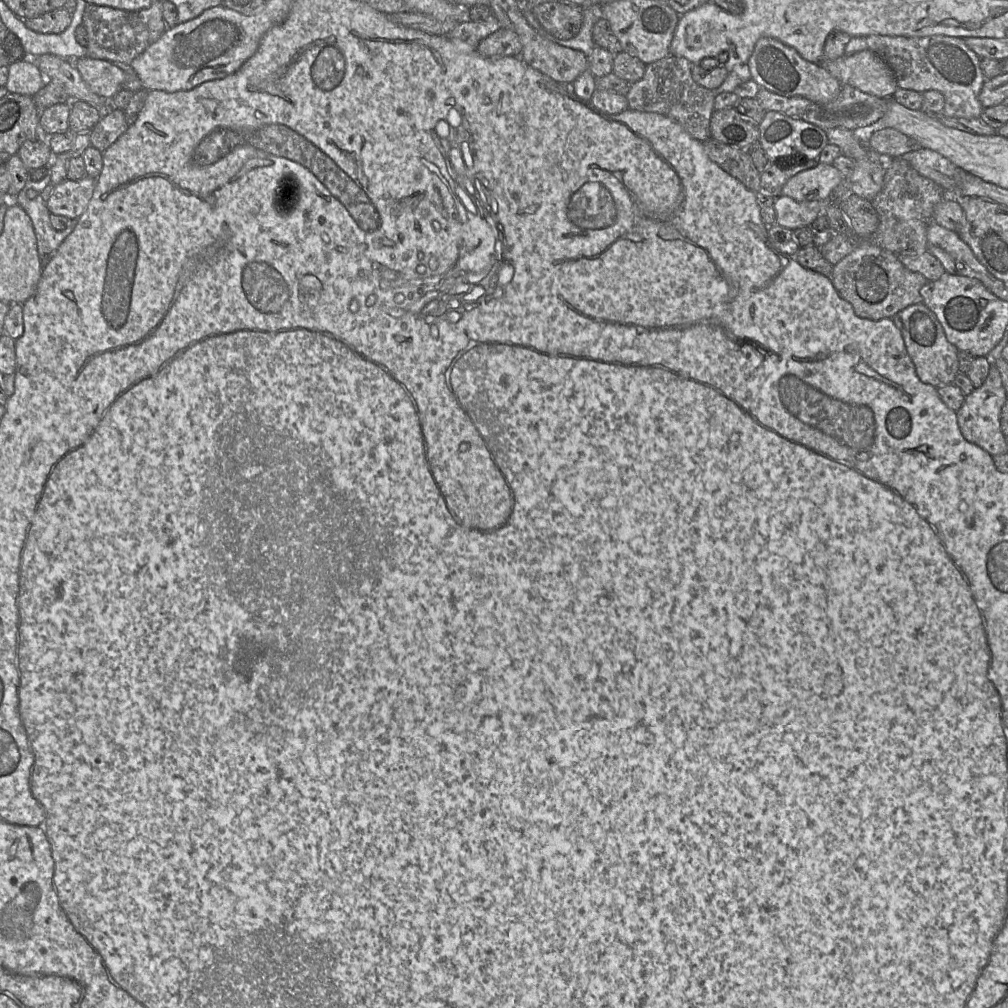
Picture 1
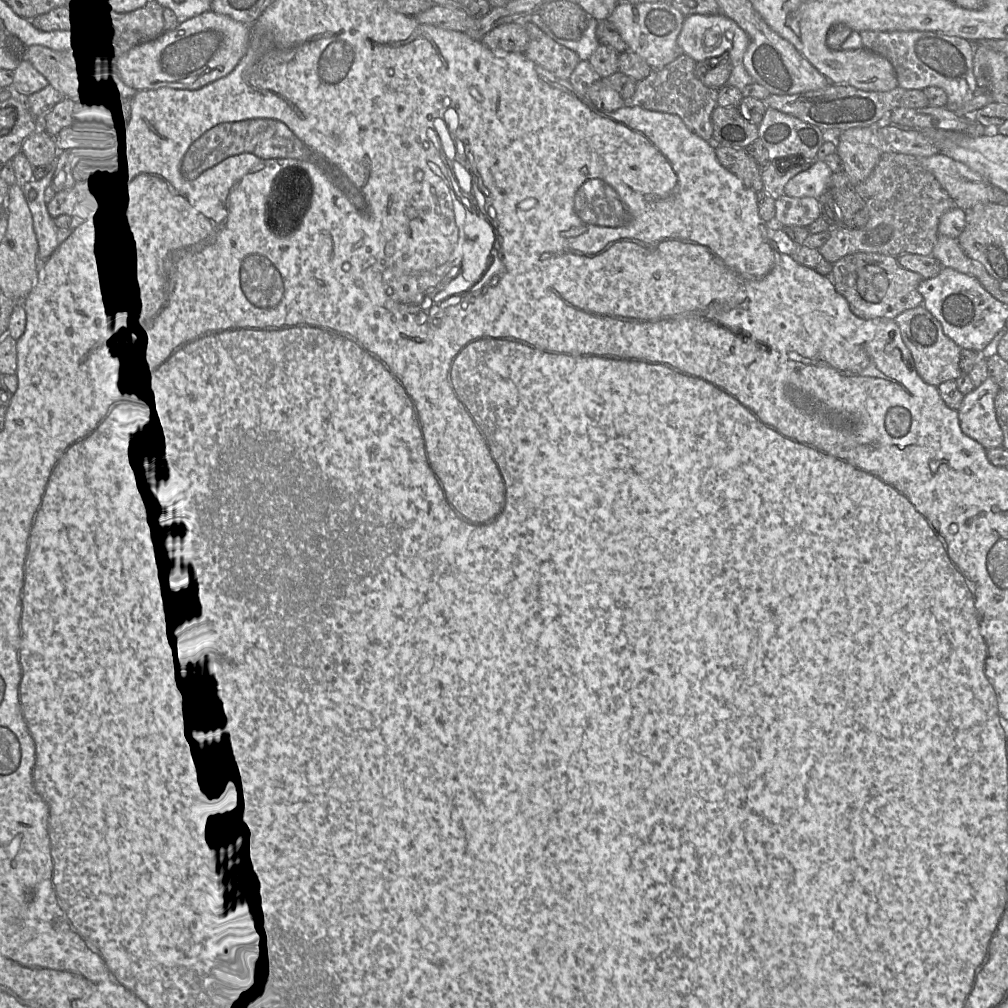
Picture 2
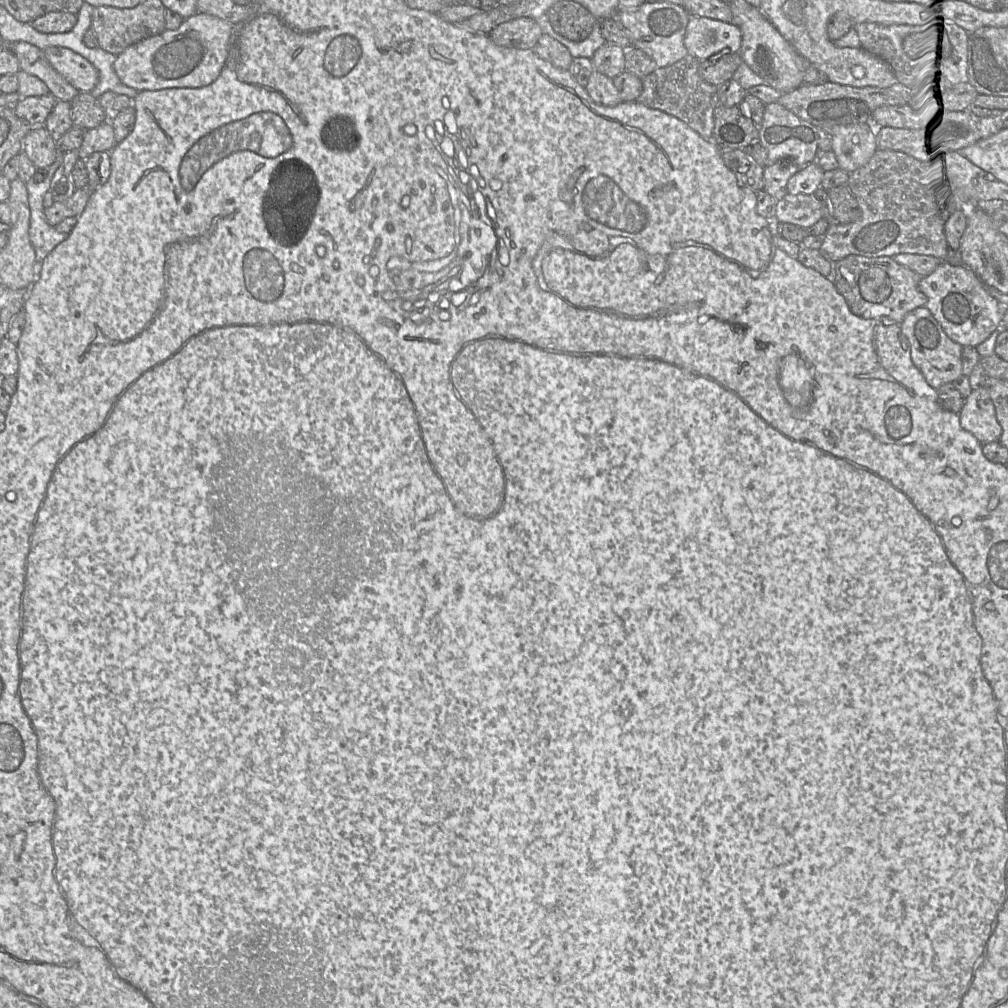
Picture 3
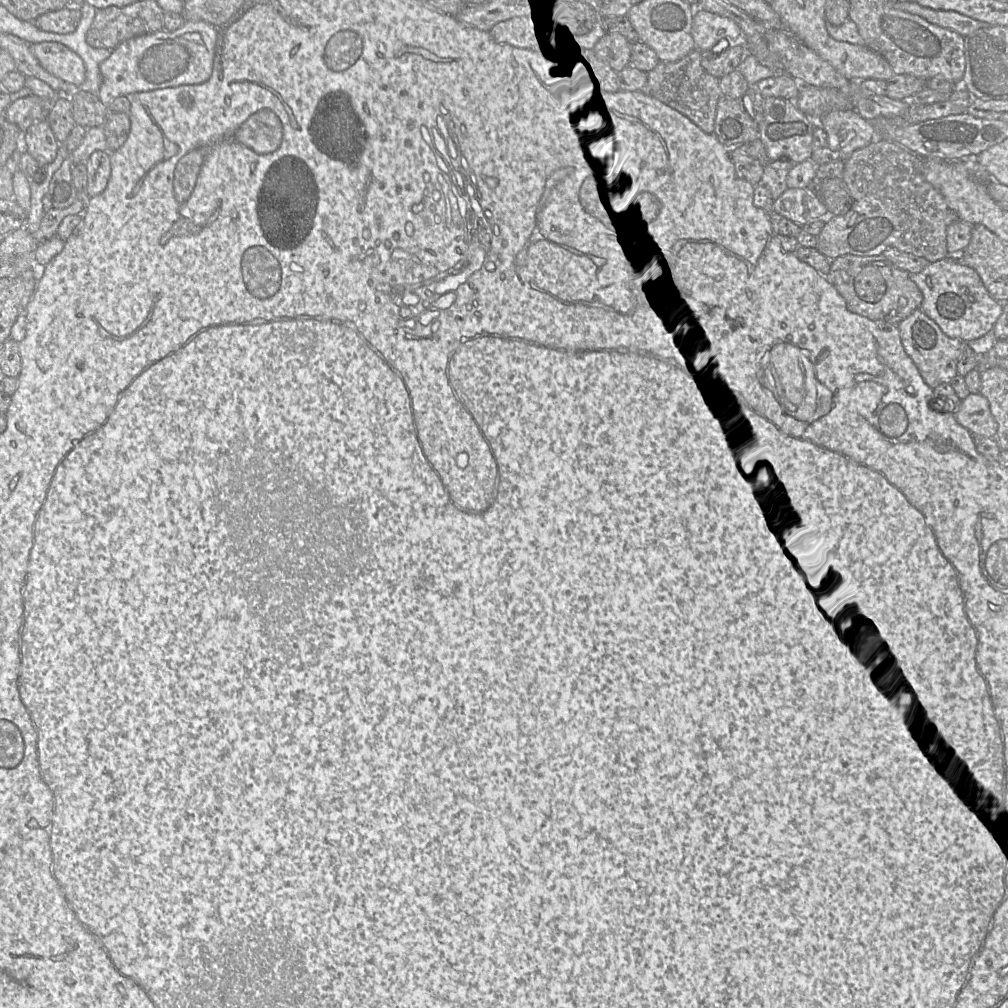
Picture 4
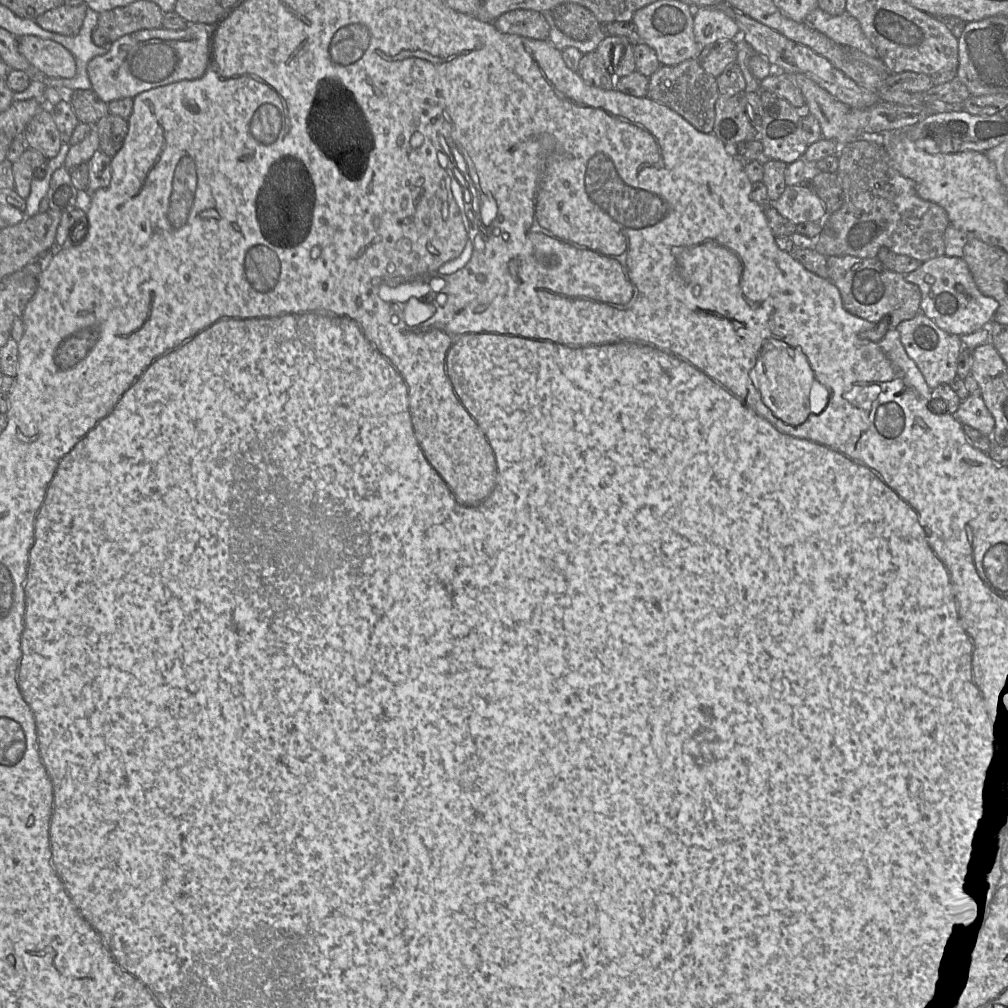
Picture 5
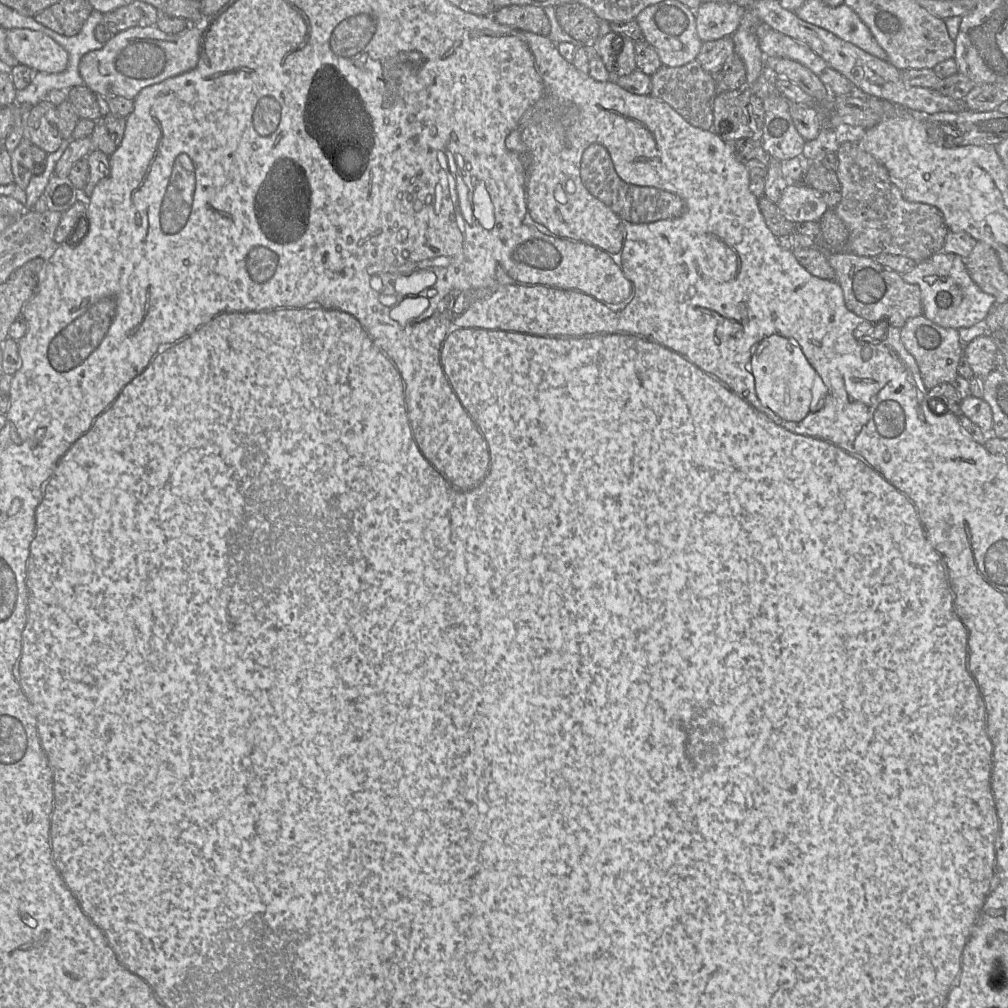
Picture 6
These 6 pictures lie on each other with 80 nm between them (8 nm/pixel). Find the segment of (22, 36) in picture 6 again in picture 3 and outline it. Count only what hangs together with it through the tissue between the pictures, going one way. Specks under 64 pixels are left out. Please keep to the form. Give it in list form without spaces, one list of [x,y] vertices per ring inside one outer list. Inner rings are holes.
[[[58,46],[43,51],[52,67],[80,92],[91,92],[97,85],[98,70],[80,54]]]

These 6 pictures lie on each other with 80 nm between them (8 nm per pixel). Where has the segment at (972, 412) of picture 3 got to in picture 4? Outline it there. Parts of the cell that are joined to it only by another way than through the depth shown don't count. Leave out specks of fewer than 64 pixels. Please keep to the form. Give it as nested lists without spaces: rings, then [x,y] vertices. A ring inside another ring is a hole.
[[[980,392],[970,393],[963,399],[954,415],[957,422],[972,435],[995,438],[998,424],[991,413],[987,398]]]

